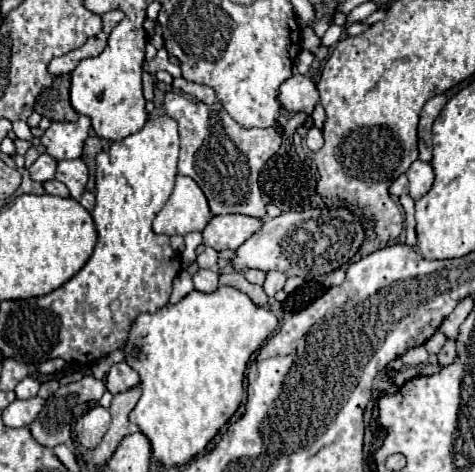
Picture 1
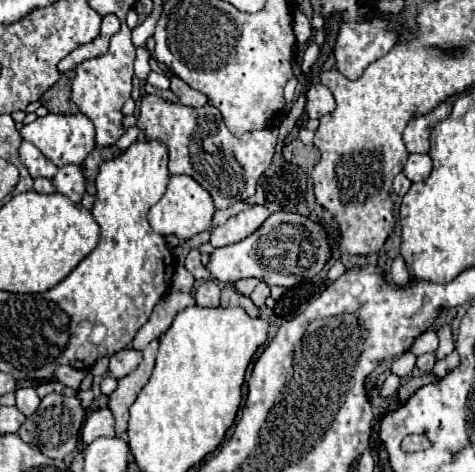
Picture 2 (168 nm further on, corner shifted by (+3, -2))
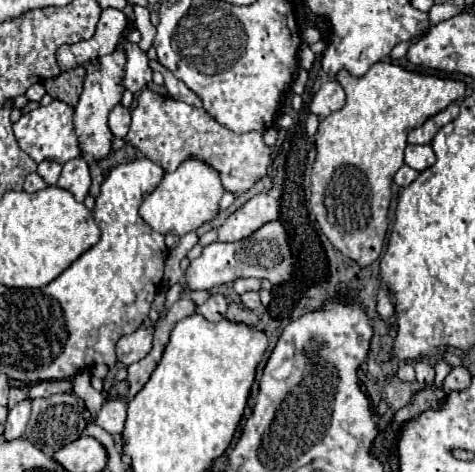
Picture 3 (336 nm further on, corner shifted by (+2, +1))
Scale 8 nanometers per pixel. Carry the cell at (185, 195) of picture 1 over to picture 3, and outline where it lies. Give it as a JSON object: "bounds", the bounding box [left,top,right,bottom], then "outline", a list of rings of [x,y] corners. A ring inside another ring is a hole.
{"bounds":[140,159,224,235],"outline":[[[188,159],[176,171],[166,173],[162,183],[144,199],[140,205],[140,217],[158,233],[176,233],[186,235],[196,231],[200,225],[210,223],[218,215],[218,201],[224,195],[224,187],[218,179],[218,173],[212,171],[206,163]]]}

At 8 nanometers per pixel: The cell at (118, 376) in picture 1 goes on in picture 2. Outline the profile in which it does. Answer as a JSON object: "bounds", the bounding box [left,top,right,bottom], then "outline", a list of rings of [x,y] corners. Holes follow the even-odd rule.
{"bounds":[109,346,143,378],"outline":[[[131,346],[125,348],[125,350],[115,352],[109,358],[109,372],[111,372],[111,376],[113,378],[123,378],[123,376],[131,374],[139,366],[141,358],[143,358],[143,354],[139,350],[135,350],[135,348],[131,348]]]}

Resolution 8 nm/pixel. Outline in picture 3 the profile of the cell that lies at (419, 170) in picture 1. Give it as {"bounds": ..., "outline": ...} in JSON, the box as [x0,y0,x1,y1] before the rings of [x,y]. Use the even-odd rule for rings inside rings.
{"bounds":[404,145,436,171],"outline":[[[408,145],[406,147],[404,163],[410,165],[412,169],[424,171],[430,165],[434,165],[434,161],[436,161],[436,157],[434,157],[434,151],[430,145]]]}

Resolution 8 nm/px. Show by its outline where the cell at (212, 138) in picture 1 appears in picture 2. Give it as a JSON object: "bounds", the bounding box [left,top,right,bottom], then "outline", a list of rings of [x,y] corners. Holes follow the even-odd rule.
{"bounds":[137,94,277,208],"outline":[[[145,94],[141,100],[137,126],[143,130],[147,140],[157,140],[167,146],[169,172],[195,178],[205,190],[209,190],[215,208],[227,208],[255,194],[257,182],[269,168],[277,144],[277,138],[271,130],[255,130],[243,136],[231,134],[219,110],[209,104],[201,108],[189,108],[183,104],[171,104],[151,94]]]}

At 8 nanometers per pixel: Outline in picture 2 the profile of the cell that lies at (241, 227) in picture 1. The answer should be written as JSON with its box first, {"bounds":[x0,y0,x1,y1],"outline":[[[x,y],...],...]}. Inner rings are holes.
{"bounds":[211,204,271,248],"outline":[[[259,204],[249,206],[247,210],[231,216],[223,226],[211,230],[211,246],[219,248],[219,246],[241,242],[243,238],[253,234],[269,218],[269,214],[271,212],[265,206],[259,206]]]}

